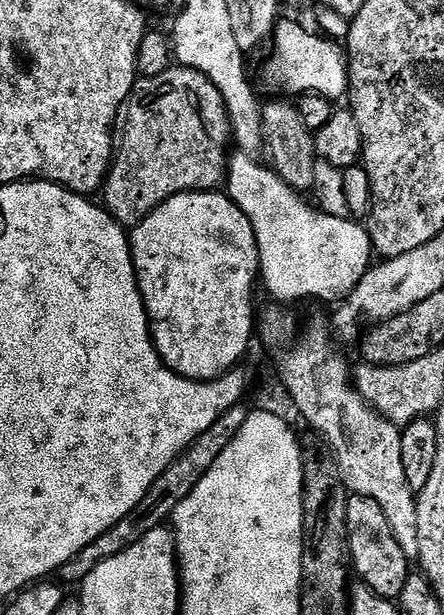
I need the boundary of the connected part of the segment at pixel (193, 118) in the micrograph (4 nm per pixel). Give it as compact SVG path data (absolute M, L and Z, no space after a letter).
M171 65L163 73L159 73L158 76L151 76L149 78L138 78L137 86L134 87L132 95L129 96L127 104L127 114L125 119L125 132L122 133L121 139L119 135L119 146L115 151L115 158L112 160L108 176L103 184L103 206L118 223L122 225L136 225L142 223L152 211L159 206L165 199L170 199L172 195L181 195L184 191L211 191L218 186L217 182L222 182L223 168L226 166L226 156L221 156L221 146L224 145L225 139L219 132L213 131L210 135L205 135L205 123L209 127L213 127L217 123L217 119L213 115L209 115L212 111L220 112L222 110L222 102L220 98L214 97L215 90L212 83L210 83L204 75L195 70L195 68L184 67L180 65Z

